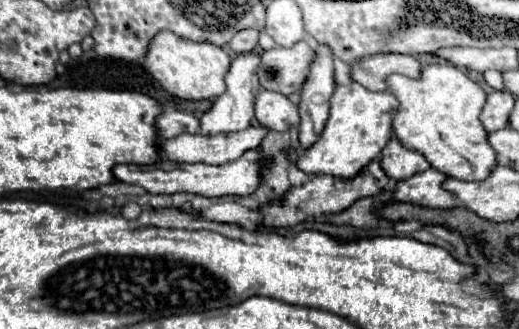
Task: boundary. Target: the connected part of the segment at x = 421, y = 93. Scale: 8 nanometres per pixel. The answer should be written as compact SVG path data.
M427 65L419 79L405 75L387 77L389 91L399 99L399 111L393 117L395 137L409 149L425 155L433 169L461 181L483 181L497 167L495 149L489 145L489 133L479 115L487 101L487 91L467 77L455 65Z

